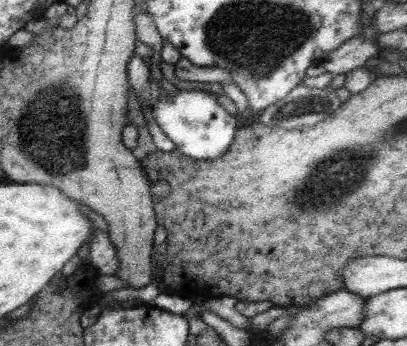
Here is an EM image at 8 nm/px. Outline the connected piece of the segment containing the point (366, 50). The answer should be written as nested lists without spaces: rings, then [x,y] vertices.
[[[370,37],[351,38],[342,43],[337,49],[330,51],[322,58],[322,68],[332,74],[347,74],[356,67],[364,66],[370,57],[376,56],[377,47],[372,44]]]

